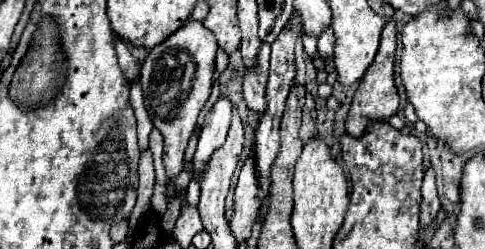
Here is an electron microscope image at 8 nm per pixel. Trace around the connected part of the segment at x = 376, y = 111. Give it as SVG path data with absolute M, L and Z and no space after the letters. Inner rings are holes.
M390 21L382 31L382 41L374 63L368 67L366 75L362 77L358 91L352 99L348 119L346 119L346 133L352 137L362 137L370 121L388 121L392 115L398 113L400 97L394 85L394 55L396 55L396 25Z

